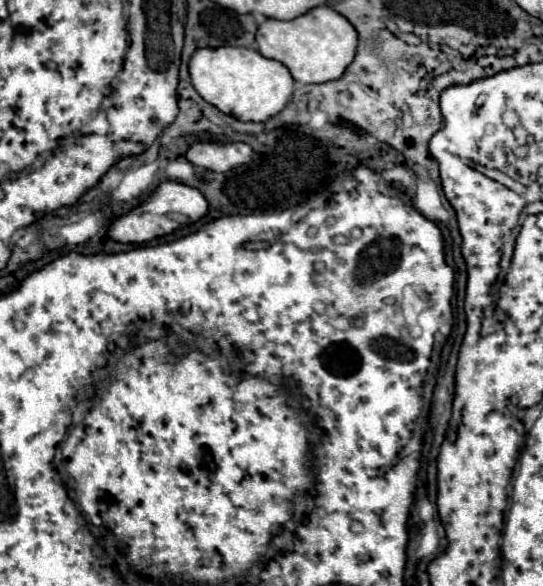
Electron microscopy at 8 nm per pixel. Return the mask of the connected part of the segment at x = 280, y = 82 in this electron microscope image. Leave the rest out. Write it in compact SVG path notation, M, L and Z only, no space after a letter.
M224 45L218 49L196 49L190 57L188 71L194 89L206 103L240 121L266 121L290 103L294 91L294 79L280 61L266 59L248 47Z

